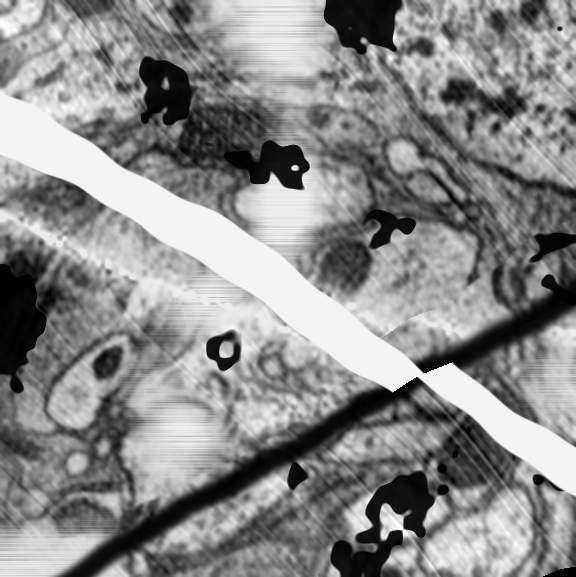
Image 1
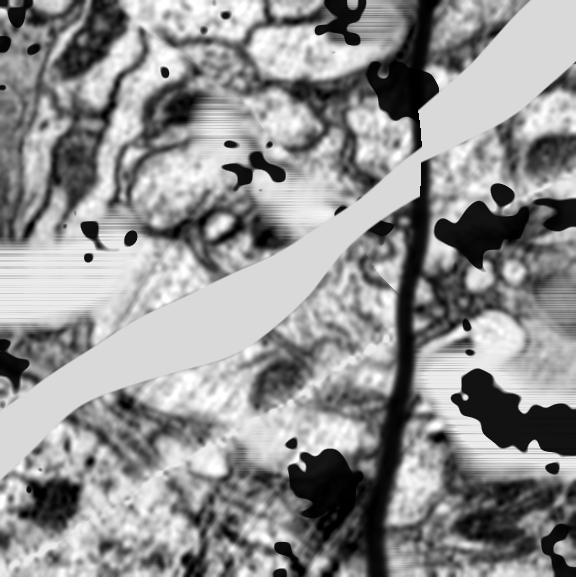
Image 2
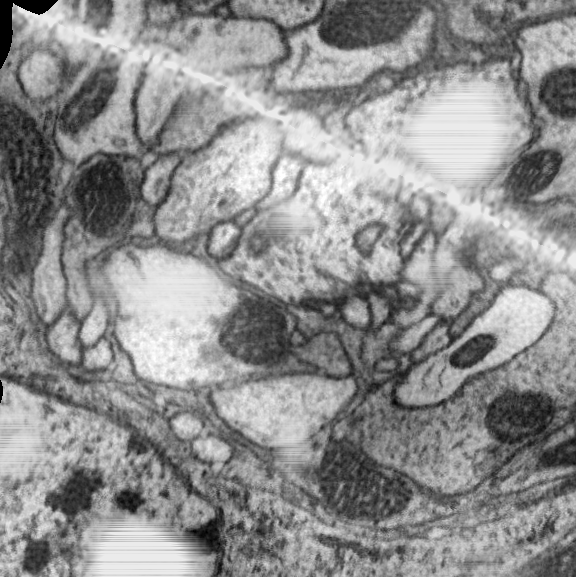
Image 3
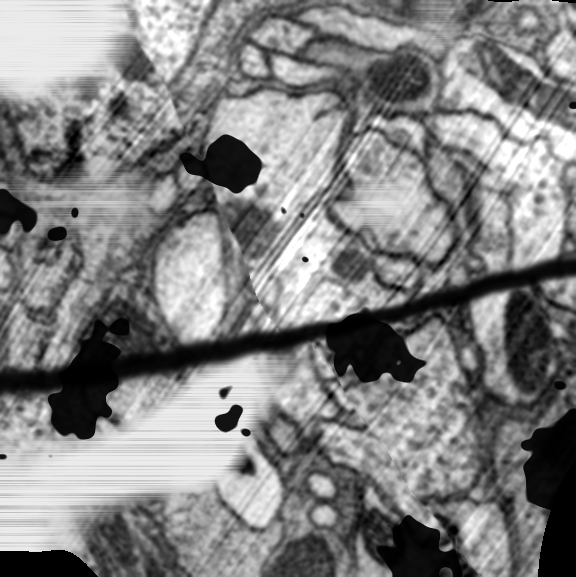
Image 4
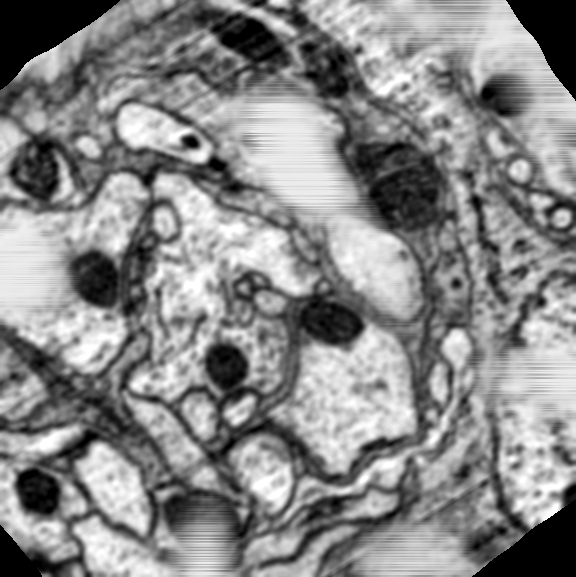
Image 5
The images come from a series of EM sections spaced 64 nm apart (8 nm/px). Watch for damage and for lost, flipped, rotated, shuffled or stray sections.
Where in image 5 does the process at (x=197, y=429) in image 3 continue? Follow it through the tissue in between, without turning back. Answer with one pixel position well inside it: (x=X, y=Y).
(x=438, y=383)

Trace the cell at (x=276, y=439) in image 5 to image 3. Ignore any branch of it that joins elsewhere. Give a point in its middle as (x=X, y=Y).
(x=211, y=186)

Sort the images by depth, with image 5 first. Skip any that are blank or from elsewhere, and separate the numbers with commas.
5, 1, 2, 4, 3

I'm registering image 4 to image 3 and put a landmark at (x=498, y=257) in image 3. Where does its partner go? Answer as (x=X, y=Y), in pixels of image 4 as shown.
(x=308, y=466)

